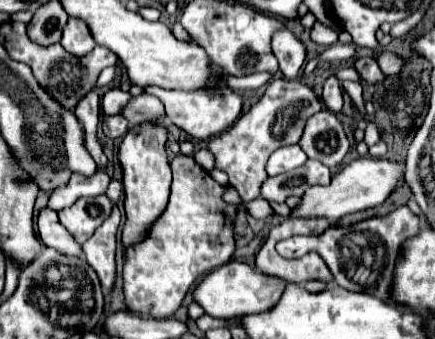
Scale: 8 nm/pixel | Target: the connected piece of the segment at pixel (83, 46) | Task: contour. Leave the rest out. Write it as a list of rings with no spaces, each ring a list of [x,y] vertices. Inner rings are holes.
[[[69,18],[67,26],[63,28],[63,40],[61,40],[61,46],[77,56],[77,58],[83,58],[87,56],[93,48],[95,48],[95,42],[85,26],[85,22],[79,22],[77,18]]]

